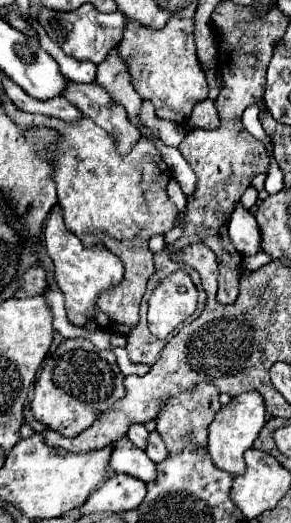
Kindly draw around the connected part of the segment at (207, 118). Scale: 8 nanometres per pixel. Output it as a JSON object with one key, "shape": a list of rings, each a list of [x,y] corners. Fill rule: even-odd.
{"shape":[[[205,99],[201,103],[195,105],[193,115],[189,119],[189,127],[191,129],[215,129],[219,125],[219,117],[217,117],[217,109],[213,105],[213,101]]]}

